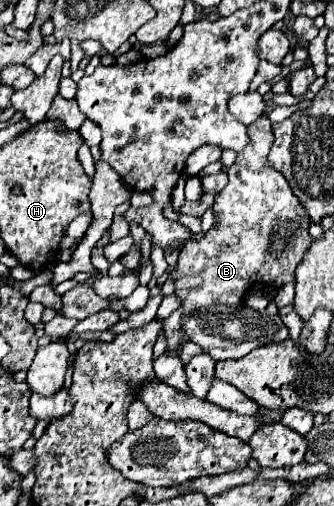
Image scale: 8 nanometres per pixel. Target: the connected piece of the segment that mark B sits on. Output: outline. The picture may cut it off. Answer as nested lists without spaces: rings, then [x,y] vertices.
[[[256,119],[248,127],[248,139],[248,147],[236,155],[234,165],[226,171],[230,183],[214,203],[214,215],[220,219],[218,225],[200,241],[188,241],[180,251],[178,269],[172,277],[176,279],[176,295],[180,295],[182,307],[164,319],[168,351],[178,351],[178,345],[186,343],[186,337],[178,329],[184,315],[192,315],[214,303],[240,305],[252,291],[274,293],[294,281],[294,271],[312,243],[308,233],[310,217],[294,197],[288,181],[266,159],[274,141],[270,119]]]

